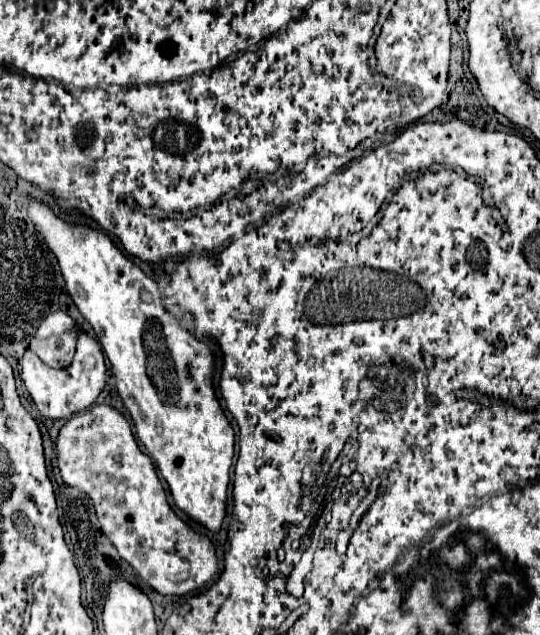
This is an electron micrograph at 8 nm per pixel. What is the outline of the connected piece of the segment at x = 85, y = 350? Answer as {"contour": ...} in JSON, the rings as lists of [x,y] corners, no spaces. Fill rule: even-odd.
{"contour":[[[85,332],[79,334],[77,352],[75,352],[75,358],[69,368],[51,370],[31,350],[27,350],[25,356],[21,358],[21,374],[19,376],[23,383],[24,396],[33,398],[37,410],[47,418],[69,418],[71,414],[91,408],[95,404],[97,396],[101,394],[101,390],[105,386],[105,378],[107,378],[101,346],[97,344],[95,338],[87,336]]]}

